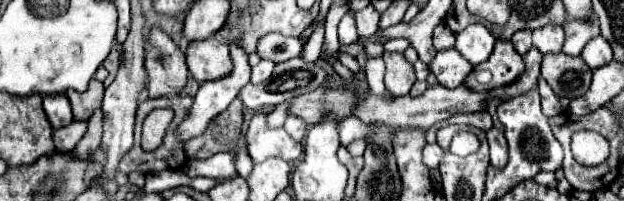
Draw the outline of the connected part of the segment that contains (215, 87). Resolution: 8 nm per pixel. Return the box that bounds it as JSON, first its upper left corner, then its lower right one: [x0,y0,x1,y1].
[176,44,250,142]

